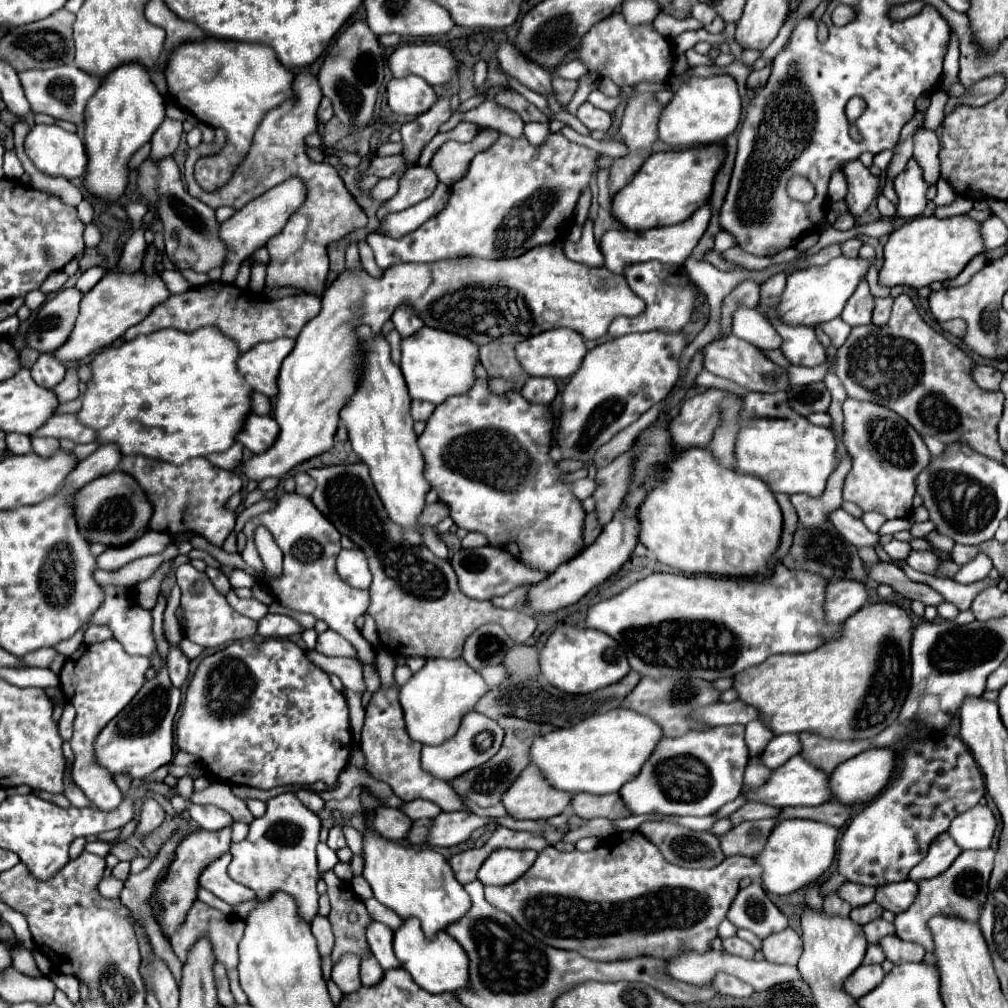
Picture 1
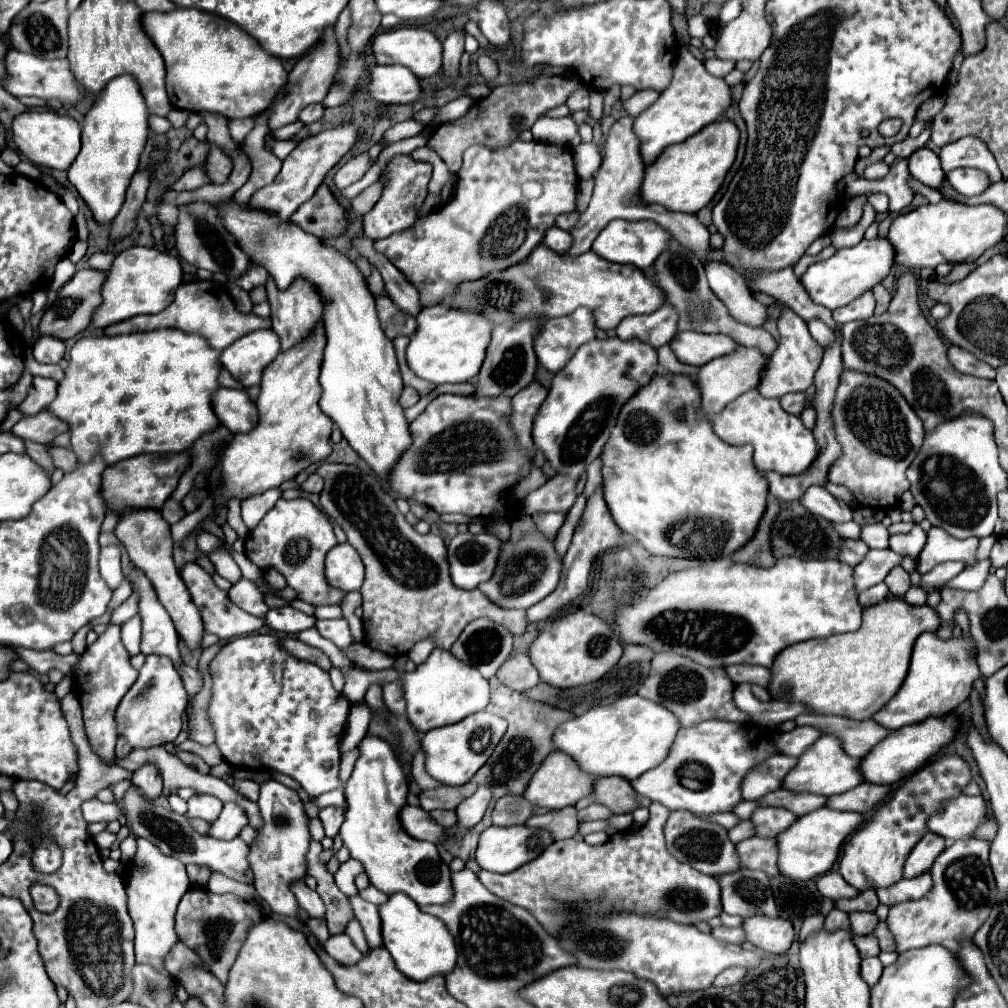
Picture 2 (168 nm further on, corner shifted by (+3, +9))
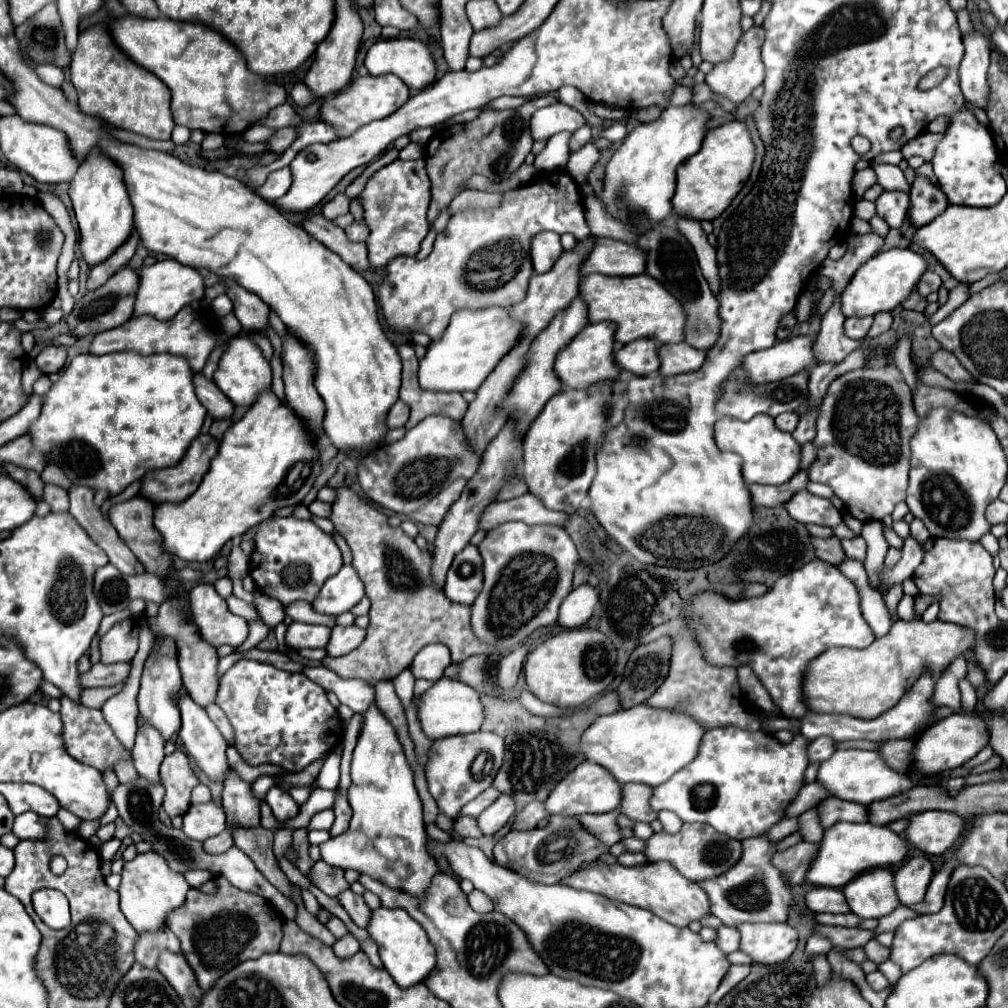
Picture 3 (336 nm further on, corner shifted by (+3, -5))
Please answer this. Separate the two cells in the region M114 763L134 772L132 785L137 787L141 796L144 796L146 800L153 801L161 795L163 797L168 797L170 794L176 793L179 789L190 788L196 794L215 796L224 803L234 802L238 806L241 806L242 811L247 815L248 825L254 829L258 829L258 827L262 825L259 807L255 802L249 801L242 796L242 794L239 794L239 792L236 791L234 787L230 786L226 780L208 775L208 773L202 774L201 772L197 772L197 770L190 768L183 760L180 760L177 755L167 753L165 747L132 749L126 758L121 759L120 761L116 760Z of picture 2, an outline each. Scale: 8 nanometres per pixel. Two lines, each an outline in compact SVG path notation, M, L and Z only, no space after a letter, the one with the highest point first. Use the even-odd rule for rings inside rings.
M151 747L149 749L136 748L132 749L130 754L126 758L120 761L114 761L116 765L126 768L129 771L136 772L138 768L145 764L154 764L159 770L159 774L162 778L162 796L168 797L170 794L176 793L179 789L190 788L196 794L207 794L210 796L215 796L221 802L234 802L238 806L241 806L242 811L245 812L248 819L248 825L254 829L258 829L262 825L262 819L259 812L259 807L253 801L249 801L247 798L239 794L234 787L230 786L226 780L222 778L216 778L215 776L208 775L208 773L202 774L197 772L193 768L190 768L180 760L177 755L171 755L167 753L165 747Z
M145 764L133 774L132 785L146 800L156 800L162 795L162 778L154 764Z

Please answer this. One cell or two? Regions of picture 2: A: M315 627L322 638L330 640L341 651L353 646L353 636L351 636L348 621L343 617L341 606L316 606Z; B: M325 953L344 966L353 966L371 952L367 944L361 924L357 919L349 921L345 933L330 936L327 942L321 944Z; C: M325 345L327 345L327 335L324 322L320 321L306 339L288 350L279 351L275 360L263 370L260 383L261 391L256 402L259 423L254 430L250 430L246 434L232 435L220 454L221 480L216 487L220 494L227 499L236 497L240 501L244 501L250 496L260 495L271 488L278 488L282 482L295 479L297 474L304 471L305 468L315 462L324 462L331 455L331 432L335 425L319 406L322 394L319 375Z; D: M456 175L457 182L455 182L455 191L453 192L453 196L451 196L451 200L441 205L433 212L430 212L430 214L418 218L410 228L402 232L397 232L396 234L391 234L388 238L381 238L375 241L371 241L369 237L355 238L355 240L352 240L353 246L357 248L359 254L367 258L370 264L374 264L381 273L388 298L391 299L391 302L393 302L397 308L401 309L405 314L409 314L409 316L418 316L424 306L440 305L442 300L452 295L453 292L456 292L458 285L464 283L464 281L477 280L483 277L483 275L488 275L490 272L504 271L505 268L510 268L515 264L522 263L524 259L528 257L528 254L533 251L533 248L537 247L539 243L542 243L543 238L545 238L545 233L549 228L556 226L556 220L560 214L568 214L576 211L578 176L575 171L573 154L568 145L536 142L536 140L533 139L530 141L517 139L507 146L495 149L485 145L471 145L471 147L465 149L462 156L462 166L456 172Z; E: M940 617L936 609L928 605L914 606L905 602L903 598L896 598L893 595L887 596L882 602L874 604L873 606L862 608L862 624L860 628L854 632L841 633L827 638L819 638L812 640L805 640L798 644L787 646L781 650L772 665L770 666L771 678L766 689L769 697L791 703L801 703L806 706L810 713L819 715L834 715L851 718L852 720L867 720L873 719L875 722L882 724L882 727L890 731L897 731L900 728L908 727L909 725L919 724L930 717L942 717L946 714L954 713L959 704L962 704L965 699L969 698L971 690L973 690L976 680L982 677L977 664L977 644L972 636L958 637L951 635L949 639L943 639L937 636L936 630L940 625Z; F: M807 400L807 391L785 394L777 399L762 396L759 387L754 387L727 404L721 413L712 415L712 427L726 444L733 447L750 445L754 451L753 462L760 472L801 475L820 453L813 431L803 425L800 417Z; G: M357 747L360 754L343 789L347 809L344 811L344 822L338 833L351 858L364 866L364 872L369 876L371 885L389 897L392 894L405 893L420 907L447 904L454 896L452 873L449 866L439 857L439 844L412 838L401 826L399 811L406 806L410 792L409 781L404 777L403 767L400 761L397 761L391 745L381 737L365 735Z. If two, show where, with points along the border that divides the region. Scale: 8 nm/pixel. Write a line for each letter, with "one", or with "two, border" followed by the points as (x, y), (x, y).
A: two, border (343, 617), (333, 619), (319, 618), (316, 620)
B: two, border (346, 933), (354, 945), (363, 956)
C: one
D: two, border (373, 241), (372, 246), (383, 254), (419, 290), (422, 306)
E: two, border (935, 632), (924, 631), (913, 642), (902, 683), (872, 718)
F: two, border (780, 399), (780, 405), (788, 413), (799, 415)
G: one

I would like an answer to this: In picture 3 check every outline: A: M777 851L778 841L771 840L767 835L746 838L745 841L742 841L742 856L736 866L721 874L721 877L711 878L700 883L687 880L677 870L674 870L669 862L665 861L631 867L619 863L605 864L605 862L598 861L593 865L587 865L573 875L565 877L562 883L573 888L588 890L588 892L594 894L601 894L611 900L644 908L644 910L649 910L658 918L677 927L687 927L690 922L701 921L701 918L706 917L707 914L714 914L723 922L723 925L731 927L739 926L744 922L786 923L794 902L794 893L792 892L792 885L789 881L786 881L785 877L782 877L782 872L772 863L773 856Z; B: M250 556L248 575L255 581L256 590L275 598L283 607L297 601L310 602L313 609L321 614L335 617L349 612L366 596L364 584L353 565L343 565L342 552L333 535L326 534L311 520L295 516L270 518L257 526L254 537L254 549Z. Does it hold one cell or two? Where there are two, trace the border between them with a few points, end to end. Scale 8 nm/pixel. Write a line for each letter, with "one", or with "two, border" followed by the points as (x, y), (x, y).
A: two, border (700, 883), (700, 887), (706, 894), (710, 913)
B: two, border (343, 565), (321, 586), (312, 602)

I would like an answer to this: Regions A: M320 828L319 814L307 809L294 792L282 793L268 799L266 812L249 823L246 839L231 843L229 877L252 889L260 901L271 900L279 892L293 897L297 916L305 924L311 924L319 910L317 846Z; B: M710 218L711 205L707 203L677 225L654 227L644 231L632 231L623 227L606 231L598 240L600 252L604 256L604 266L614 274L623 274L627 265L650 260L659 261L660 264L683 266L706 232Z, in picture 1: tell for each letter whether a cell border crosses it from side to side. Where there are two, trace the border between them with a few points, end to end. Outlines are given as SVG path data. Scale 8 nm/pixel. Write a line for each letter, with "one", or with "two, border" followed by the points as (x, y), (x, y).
A: one
B: one

